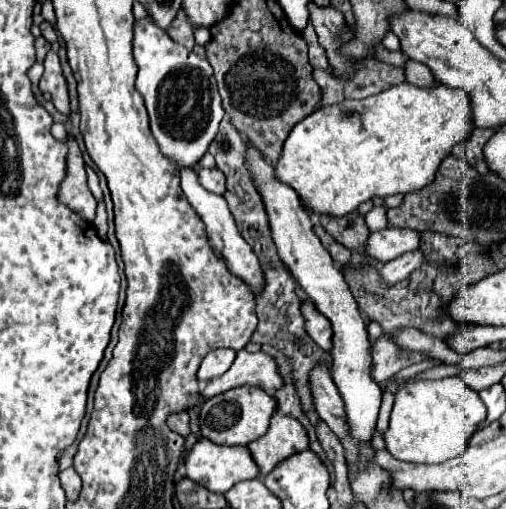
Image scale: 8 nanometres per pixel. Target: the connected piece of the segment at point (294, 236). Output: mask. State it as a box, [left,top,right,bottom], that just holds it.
[248,146,382,442]

